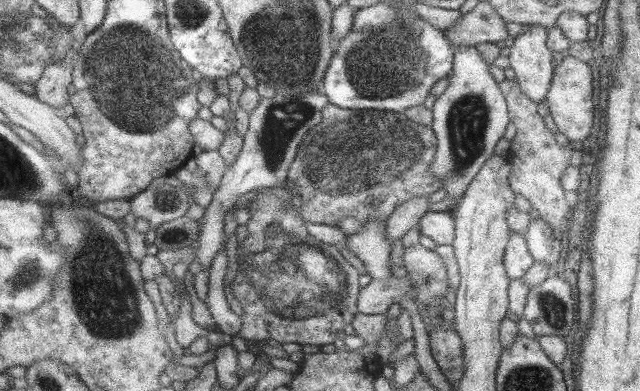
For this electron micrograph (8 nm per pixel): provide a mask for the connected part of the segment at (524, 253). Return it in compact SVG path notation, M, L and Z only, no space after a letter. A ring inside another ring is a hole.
M517 232L510 233L508 244L504 250L503 260L510 280L521 279L524 273L535 264L524 235Z

